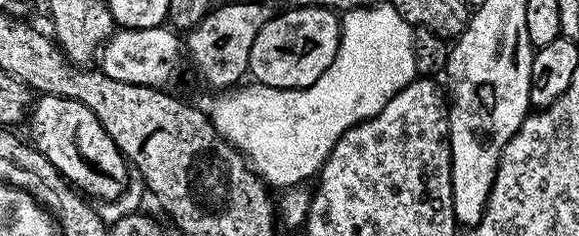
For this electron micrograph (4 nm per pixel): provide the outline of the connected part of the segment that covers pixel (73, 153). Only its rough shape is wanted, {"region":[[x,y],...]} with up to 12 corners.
{"region":[[39,95],[31,145],[89,199],[130,166],[86,104]]}

